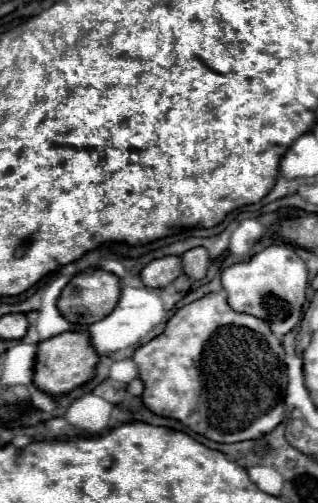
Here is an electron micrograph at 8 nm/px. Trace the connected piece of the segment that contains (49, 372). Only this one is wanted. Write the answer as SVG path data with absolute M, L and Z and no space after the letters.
M63 332L59 336L53 336L49 340L43 340L37 344L37 356L35 356L35 374L33 374L33 384L49 394L51 398L59 398L73 388L85 384L87 380L93 378L93 368L97 364L99 356L89 344L87 334L81 332Z

